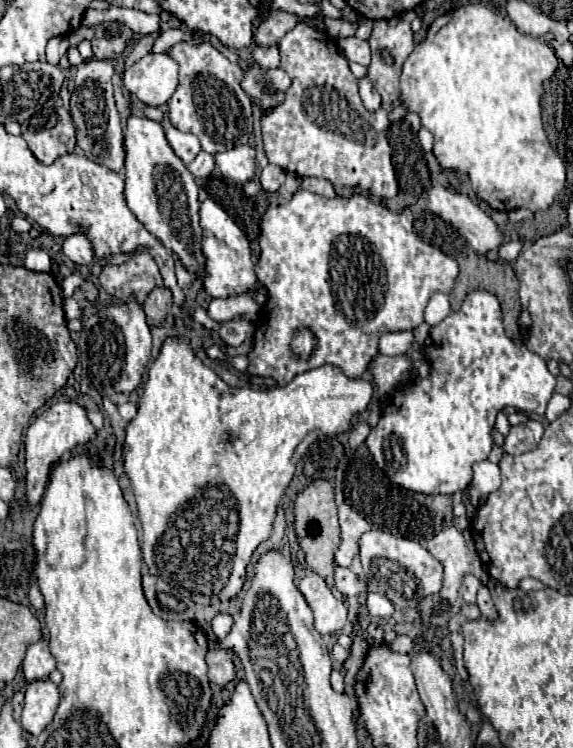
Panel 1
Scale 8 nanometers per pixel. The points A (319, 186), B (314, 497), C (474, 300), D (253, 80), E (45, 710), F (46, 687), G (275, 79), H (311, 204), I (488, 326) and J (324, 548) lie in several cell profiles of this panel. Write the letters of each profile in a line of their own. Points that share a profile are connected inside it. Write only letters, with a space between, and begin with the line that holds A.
A
B J
C I
D G
E F
H

